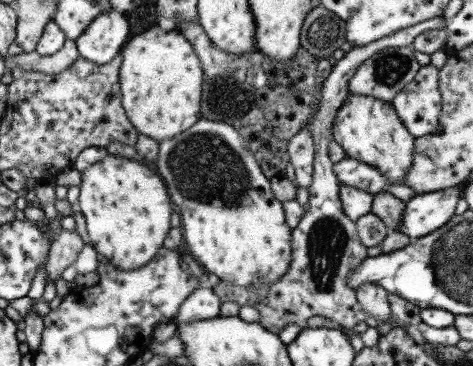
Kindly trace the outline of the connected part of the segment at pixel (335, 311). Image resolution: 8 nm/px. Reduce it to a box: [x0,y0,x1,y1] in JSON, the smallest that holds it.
[212,17,447,333]

